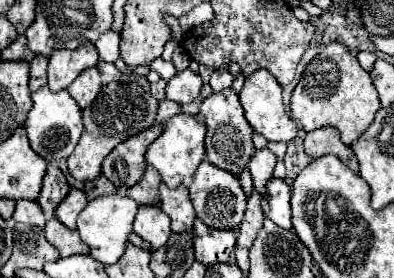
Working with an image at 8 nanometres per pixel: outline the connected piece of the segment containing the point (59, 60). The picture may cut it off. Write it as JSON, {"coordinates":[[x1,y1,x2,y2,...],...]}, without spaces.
{"coordinates":[[83,43,73,51,57,49,49,57,49,89,67,89,83,69,97,65,97,59,99,55,93,43]]}

